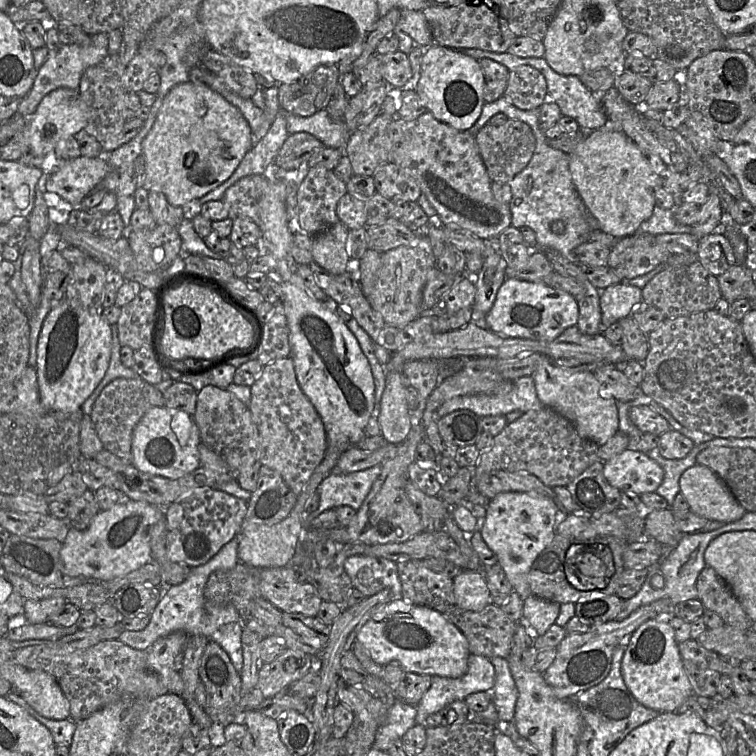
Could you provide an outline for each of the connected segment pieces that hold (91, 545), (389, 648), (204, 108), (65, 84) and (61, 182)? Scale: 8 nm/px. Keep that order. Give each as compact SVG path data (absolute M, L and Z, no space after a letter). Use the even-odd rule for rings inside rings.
M124 499L102 510L85 530L70 527L62 543L61 561L71 577L97 581L112 580L139 569L151 558L151 531L164 514L164 509L145 501Z
M403 598L392 599L374 612L357 634L356 641L360 642L371 658L382 666L396 661L405 672L448 678L458 678L467 672L468 658L471 654L465 635L441 612L426 606L409 603Z
M205 83L178 84L165 96L154 125L142 142L142 155L145 160L142 186L148 191L163 193L167 201L177 207L201 198L234 173L252 147L251 134L251 128L240 110Z
M104 32L91 36L89 42L84 45L62 44L57 50L49 50L44 63L38 70L32 88L20 101L16 114L30 117L44 96L57 88L78 90L84 71L99 64L108 55L108 33Z
M103 155L78 156L60 160L59 165L45 177L45 190L54 192L72 205L80 202L110 172L110 165Z

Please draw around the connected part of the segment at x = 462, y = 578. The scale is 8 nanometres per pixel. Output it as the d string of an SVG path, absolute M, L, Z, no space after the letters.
M463 570L453 579L456 605L463 610L481 611L492 603L485 576L480 571Z

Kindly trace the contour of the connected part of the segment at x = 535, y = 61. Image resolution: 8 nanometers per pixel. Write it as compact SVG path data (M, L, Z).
M454 49L471 56L477 60L488 58L505 66L508 70L513 70L521 65L528 65L538 70L544 77L547 84L548 101L558 105L562 116L573 118L585 133L591 133L607 125L608 120L604 112L602 102L596 93L589 91L575 76L563 76L551 69L544 58L520 58L509 52L495 53L481 49Z

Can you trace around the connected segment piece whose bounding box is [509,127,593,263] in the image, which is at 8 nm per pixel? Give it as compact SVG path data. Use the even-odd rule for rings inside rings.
M537 128L538 131L534 131L535 148L531 160L509 183L512 195L509 202L511 225L518 229L530 227L536 233L540 250L554 248L567 260L576 263L575 248L588 242L593 232L587 220L587 208L572 182L569 170L570 154L551 148L545 134ZM556 220L565 224L562 234L551 230L551 224Z

